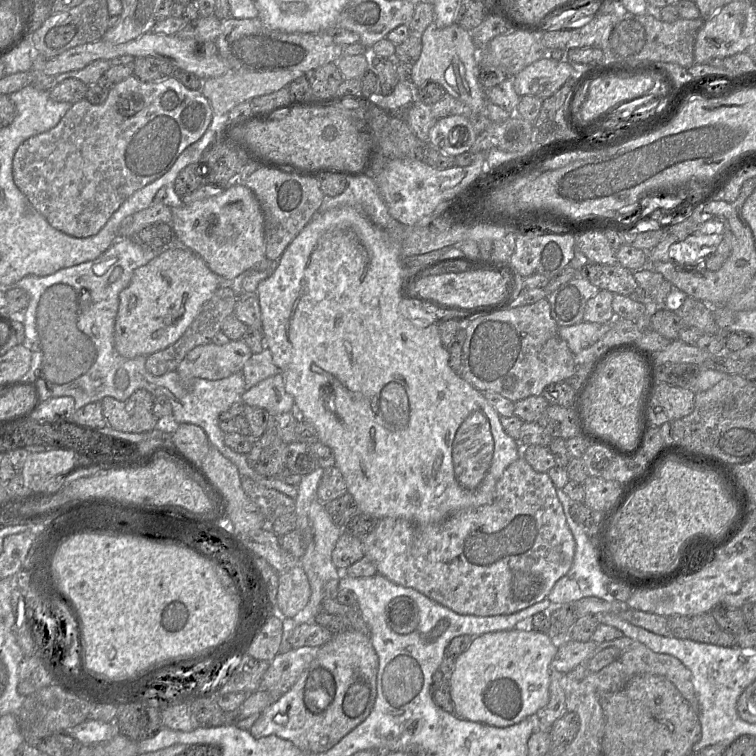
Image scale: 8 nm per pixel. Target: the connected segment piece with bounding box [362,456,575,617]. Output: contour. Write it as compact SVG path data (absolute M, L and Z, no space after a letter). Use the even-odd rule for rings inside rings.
M522 456L505 469L496 483L493 498L488 504L459 511L433 524L417 524L401 518L386 517L377 521L374 528L362 537L362 544L364 556L374 563L377 574L400 586L415 589L457 614L480 617L510 615L541 602L548 596L556 582L570 570L575 554L575 540L567 525L562 504L556 494L556 487L546 472L536 472Z

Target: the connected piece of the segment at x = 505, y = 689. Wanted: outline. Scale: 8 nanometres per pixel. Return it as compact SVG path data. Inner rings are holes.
M526 626L474 637L467 650L454 658L455 667L449 679L454 714L493 727L508 727L535 714L549 701L550 664L557 650L547 632Z

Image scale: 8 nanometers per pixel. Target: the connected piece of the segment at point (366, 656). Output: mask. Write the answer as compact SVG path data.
M367 632L333 634L314 660L278 700L264 709L249 732L255 739L269 735L292 742L302 751L325 752L370 714L377 696L378 656Z

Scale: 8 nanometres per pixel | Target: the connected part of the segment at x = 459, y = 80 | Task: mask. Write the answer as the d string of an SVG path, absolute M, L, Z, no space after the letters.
M434 21L423 32L421 39L421 55L412 66L413 85L418 88L436 82L450 96L465 103L471 113L486 114L486 90L479 81L479 47L475 44L472 33L456 23L439 28Z

